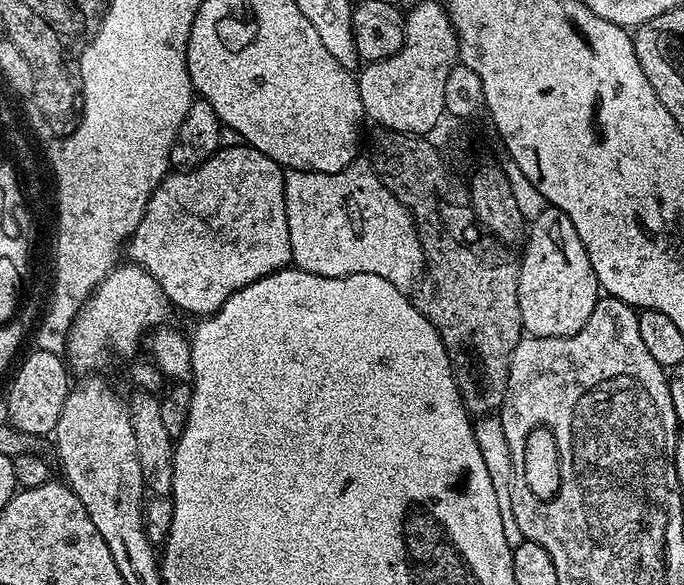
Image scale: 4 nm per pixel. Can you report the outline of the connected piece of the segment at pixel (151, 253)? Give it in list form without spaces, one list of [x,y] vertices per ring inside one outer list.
[[[246,143],[230,146],[229,148],[219,148],[210,159],[199,164],[197,168],[169,171],[168,175],[160,181],[160,184],[154,190],[154,194],[142,214],[142,222],[138,222],[134,234],[128,237],[126,241],[127,259],[131,263],[137,264],[140,268],[144,268],[152,275],[154,282],[158,282],[158,286],[162,286],[169,305],[176,307],[177,304],[182,311],[189,312],[190,315],[196,316],[195,318],[212,315],[212,313],[219,310],[222,302],[226,302],[226,298],[230,298],[230,294],[242,290],[242,286],[250,286],[250,282],[258,282],[258,278],[266,278],[270,274],[274,274],[292,264],[290,226],[286,222],[284,174],[285,169],[281,168],[278,162],[274,162],[274,158],[262,154],[259,150]]]

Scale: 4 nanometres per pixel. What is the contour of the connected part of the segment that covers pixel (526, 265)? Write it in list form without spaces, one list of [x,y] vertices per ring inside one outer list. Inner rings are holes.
[[[545,206],[542,214],[531,217],[524,246],[518,278],[518,310],[523,331],[542,338],[578,334],[590,314],[594,314],[602,289],[590,266],[586,246],[578,238],[578,230],[574,230],[574,222],[562,210]]]

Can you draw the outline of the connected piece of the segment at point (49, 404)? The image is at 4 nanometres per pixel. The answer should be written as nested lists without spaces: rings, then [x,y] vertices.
[[[32,350],[32,353],[20,364],[12,385],[8,388],[7,423],[26,434],[34,434],[38,438],[55,433],[58,426],[58,414],[62,414],[62,406],[70,391],[70,369],[65,357],[59,352],[42,352]]]

